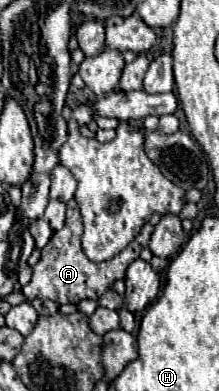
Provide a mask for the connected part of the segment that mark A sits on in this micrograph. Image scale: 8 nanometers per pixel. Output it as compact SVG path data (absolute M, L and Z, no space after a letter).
M72 199L72 201L66 203L66 207L68 207L68 211L66 211L66 225L64 225L64 229L60 229L60 231L56 231L52 235L48 245L42 249L40 261L34 265L32 281L26 287L22 287L22 293L24 293L24 297L28 301L52 299L52 301L56 301L60 305L62 303L74 303L76 305L82 299L98 301L114 285L114 281L124 279L128 265L140 257L140 251L148 245L152 229L154 229L150 223L146 223L142 227L142 231L136 235L136 239L122 253L118 253L110 261L96 263L96 261L90 261L84 255L82 245L80 245L80 239L82 239L82 215L80 215L78 203Z

